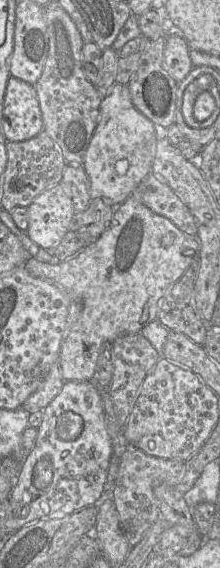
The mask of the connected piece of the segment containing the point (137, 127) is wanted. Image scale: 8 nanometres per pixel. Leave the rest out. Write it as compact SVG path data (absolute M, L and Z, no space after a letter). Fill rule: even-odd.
M114 84L102 100L98 124L82 162L89 179L92 198L101 198L112 207L116 207L132 194L140 182L152 173L157 142L155 132L156 125L134 106L127 85Z

